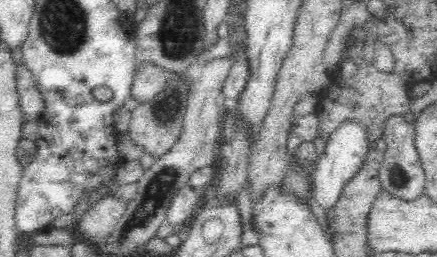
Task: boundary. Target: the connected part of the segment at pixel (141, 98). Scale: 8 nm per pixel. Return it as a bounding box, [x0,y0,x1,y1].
[130,60,165,103]

